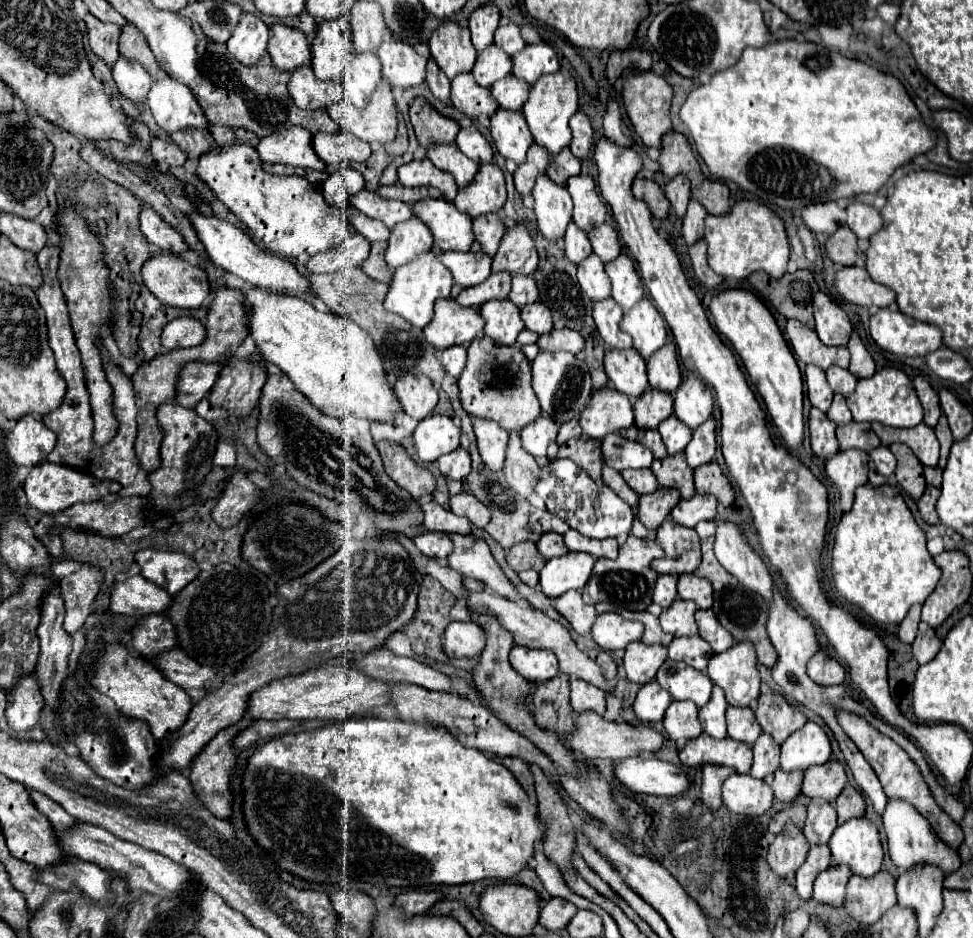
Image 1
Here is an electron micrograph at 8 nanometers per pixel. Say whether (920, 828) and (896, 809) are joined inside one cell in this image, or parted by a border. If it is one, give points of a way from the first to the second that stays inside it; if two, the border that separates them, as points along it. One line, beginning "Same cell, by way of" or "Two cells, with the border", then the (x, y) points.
Same cell, by way of (908, 821)

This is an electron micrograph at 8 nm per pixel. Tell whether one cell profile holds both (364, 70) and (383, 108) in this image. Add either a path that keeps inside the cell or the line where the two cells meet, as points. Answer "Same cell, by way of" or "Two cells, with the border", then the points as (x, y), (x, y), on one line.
Two cells, with the border (347, 98), (355, 105), (355, 108), (365, 108), (373, 97), (373, 92), (375, 92), (378, 85), (384, 79)

